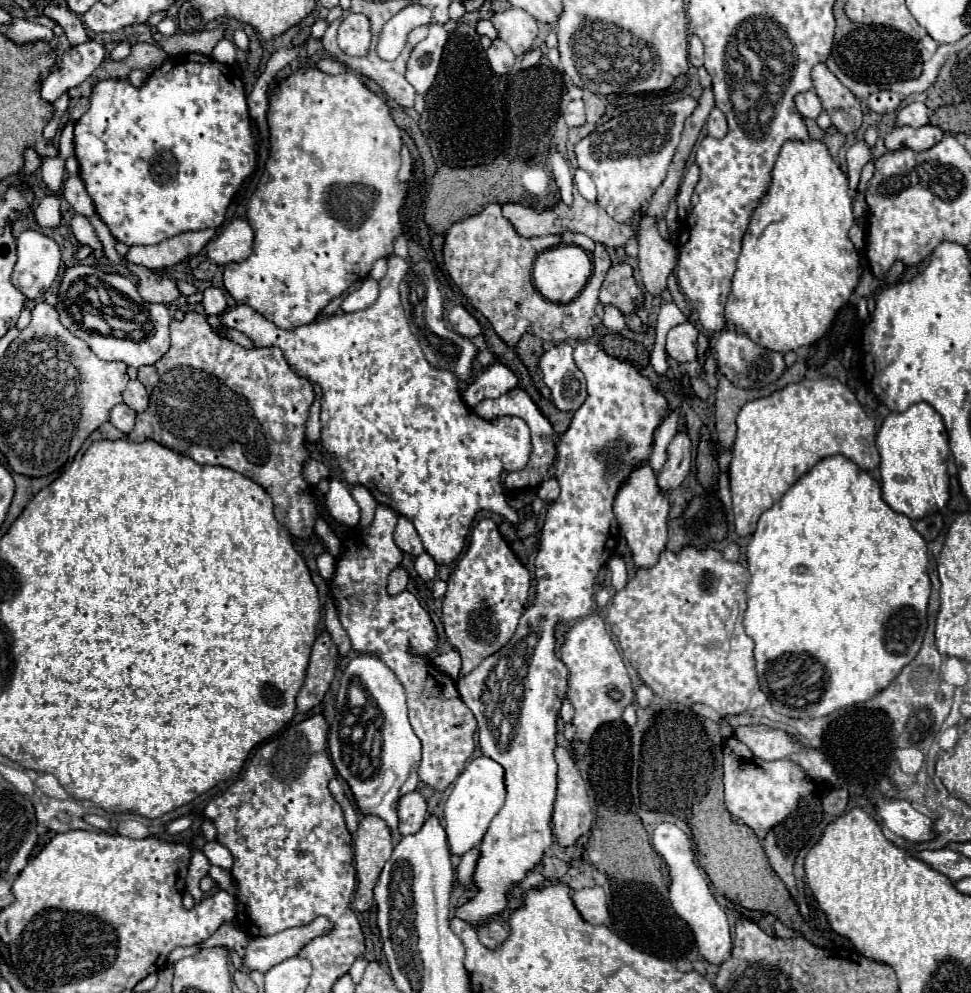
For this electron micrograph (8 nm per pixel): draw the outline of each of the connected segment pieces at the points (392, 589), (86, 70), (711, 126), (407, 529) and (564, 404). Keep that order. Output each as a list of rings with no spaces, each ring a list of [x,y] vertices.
[[[396,567],[396,569],[390,573],[390,577],[388,577],[388,587],[386,587],[388,595],[398,595],[398,593],[402,593],[402,591],[406,589],[406,583],[408,583],[408,573],[406,573],[404,569]]]
[[[86,41],[78,47],[72,47],[64,57],[60,69],[52,71],[48,79],[42,83],[42,99],[54,103],[62,93],[80,85],[86,77],[90,77],[98,65],[104,61],[106,49],[96,41]]]
[[[712,109],[710,117],[708,117],[708,123],[706,123],[706,127],[708,127],[708,135],[712,135],[712,137],[718,137],[718,139],[720,139],[720,137],[724,137],[724,135],[726,135],[726,131],[728,131],[724,113],[722,113],[720,109]]]
[[[402,515],[398,517],[398,525],[396,525],[396,531],[394,531],[394,541],[400,547],[400,551],[404,551],[412,557],[420,557],[424,553],[422,541],[420,541],[414,525]]]
[[[560,343],[540,359],[544,383],[552,391],[552,401],[560,411],[576,411],[586,401],[586,379],[574,365],[572,345]]]

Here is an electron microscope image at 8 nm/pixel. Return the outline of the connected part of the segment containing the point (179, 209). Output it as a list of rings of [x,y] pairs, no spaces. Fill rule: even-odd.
[[[186,53],[186,55],[168,57],[162,63],[162,67],[158,67],[154,73],[148,75],[146,83],[140,89],[132,87],[128,83],[128,79],[100,81],[90,95],[90,109],[76,121],[74,151],[76,151],[78,165],[80,165],[80,177],[86,185],[88,195],[94,201],[96,213],[108,225],[110,233],[126,245],[154,245],[154,243],[160,243],[164,239],[176,237],[176,235],[186,233],[186,231],[204,231],[204,229],[222,227],[224,217],[226,217],[226,209],[228,209],[234,193],[240,189],[242,181],[254,171],[254,165],[256,165],[254,137],[252,137],[250,115],[248,115],[248,107],[246,107],[246,95],[244,95],[242,81],[234,73],[232,67],[222,65],[222,63],[214,61],[212,57],[200,55],[200,53]]]

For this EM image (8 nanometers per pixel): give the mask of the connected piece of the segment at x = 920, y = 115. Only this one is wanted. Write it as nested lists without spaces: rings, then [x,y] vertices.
[[[914,101],[914,103],[908,103],[906,107],[902,107],[896,115],[896,125],[898,127],[922,127],[928,123],[928,107],[920,101]]]

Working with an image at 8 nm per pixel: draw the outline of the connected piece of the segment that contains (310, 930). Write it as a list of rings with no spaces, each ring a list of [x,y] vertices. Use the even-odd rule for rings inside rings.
[[[318,917],[314,919],[314,923],[308,923],[306,927],[292,927],[292,929],[280,931],[278,935],[256,937],[254,941],[248,943],[246,957],[242,961],[244,965],[248,965],[248,969],[266,973],[268,969],[282,963],[284,959],[298,955],[298,951],[306,947],[310,939],[316,939],[318,935],[326,935],[330,927],[334,927],[330,919]]]

